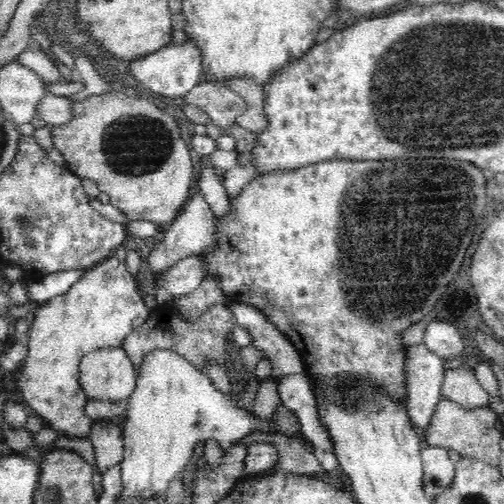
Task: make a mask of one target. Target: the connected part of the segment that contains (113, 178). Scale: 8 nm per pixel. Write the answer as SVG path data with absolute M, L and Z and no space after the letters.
M124 92L90 95L81 102L74 102L72 109L73 120L54 127L51 132L53 146L66 159L67 168L81 179L96 181L100 192L107 192L112 206L119 208L130 221L148 220L157 225L172 223L186 204L194 184L190 148L180 135L176 119L160 112L152 102Z

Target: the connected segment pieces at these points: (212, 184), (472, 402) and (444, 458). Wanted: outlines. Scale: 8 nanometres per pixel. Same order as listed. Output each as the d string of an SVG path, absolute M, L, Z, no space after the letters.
M210 162L201 163L201 175L196 185L207 200L217 218L230 214L230 197L223 182L218 179L218 171Z
M475 363L468 366L445 370L441 389L442 399L456 402L462 409L487 407L490 404L490 394L484 391L482 381L476 378Z
M429 446L422 449L421 460L424 468L422 486L425 493L436 496L448 489L456 474L448 449Z

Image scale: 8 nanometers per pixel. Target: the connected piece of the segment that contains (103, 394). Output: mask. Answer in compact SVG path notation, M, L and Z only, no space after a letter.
M122 347L95 350L82 358L79 381L88 399L117 402L134 393L136 369Z

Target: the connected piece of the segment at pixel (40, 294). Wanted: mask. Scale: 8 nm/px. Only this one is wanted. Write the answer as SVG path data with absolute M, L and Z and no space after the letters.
M78 267L77 269L58 271L57 273L42 276L42 278L24 278L24 281L29 285L29 299L38 306L49 301L50 298L59 294L66 294L70 287L82 278L82 274L90 270L90 267Z

